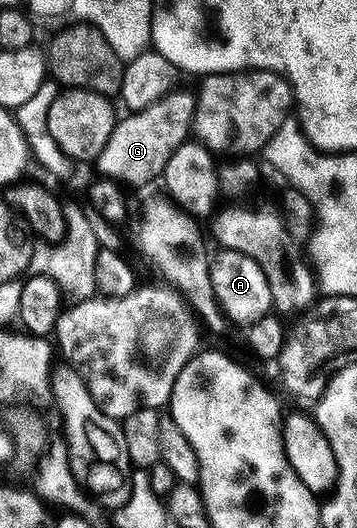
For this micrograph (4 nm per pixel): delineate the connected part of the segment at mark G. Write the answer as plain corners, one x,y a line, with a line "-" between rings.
182,88
176,89
170,94
166,94
161,100
157,100
153,104
149,104
149,108
144,110
136,110
128,113
128,118
120,117
115,123
113,132
109,136
109,144
105,144
105,148
101,152
101,156
97,159
97,167
104,179
113,183
118,183
120,187
127,186
143,186
146,182
151,182
162,175
165,164
169,164
169,156
173,156
173,152
182,144
188,141
189,135
192,133
195,125
195,100
196,95
191,94

